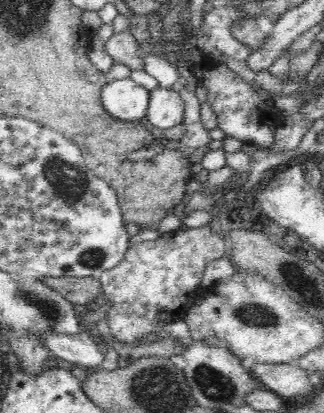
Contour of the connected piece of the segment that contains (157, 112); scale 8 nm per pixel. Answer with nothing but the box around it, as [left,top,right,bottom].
[145,88,185,131]

